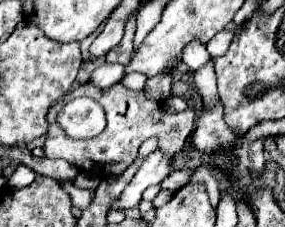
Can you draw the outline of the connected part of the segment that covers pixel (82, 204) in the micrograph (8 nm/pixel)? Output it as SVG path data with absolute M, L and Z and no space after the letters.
M61 182L60 185L71 195L73 206L81 210L86 209L94 198L93 190L77 188L73 182Z

